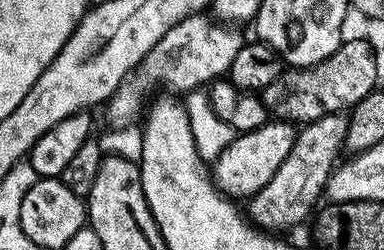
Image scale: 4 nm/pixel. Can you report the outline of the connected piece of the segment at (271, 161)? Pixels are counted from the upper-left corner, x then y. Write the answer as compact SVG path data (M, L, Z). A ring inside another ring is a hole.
M271 119L253 131L235 136L229 147L225 147L213 162L213 180L219 192L228 199L249 199L257 191L261 191L261 187L265 187L265 183L269 183L273 175L277 175L277 167L285 163L285 155L289 155L293 147L296 132L294 124Z

